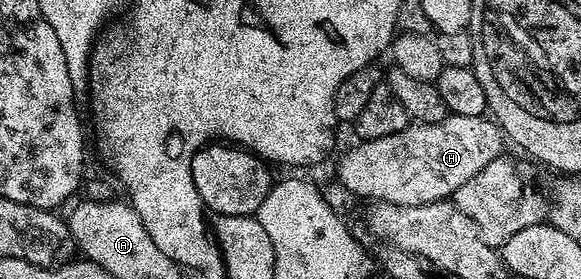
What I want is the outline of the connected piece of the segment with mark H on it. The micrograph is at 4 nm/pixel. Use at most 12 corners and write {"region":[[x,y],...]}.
{"region":[[487,114],[355,144],[335,178],[364,201],[451,200],[505,154]]}

